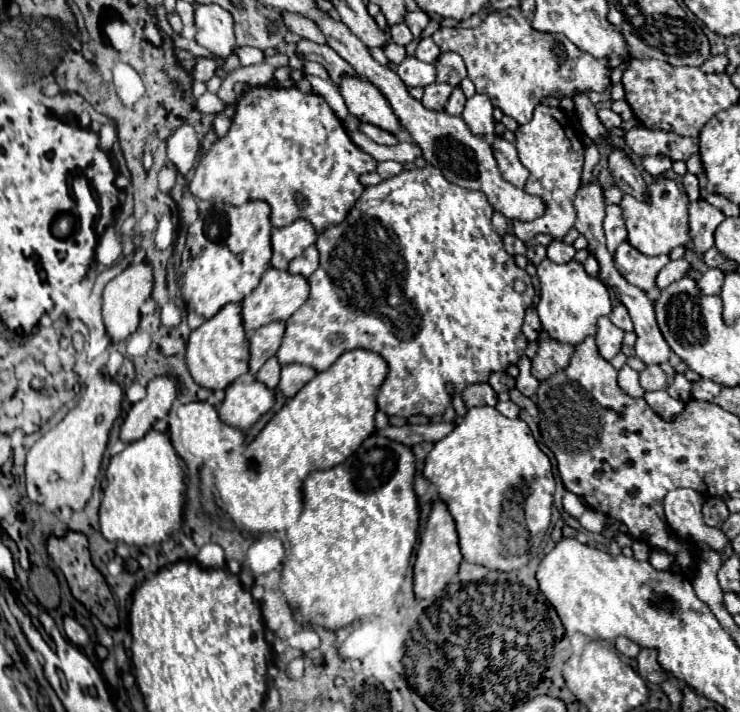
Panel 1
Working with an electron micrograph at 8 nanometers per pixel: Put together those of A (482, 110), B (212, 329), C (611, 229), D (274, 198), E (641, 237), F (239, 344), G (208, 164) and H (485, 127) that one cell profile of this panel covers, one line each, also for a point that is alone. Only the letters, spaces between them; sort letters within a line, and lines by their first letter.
A H
B F
C
D G
E

